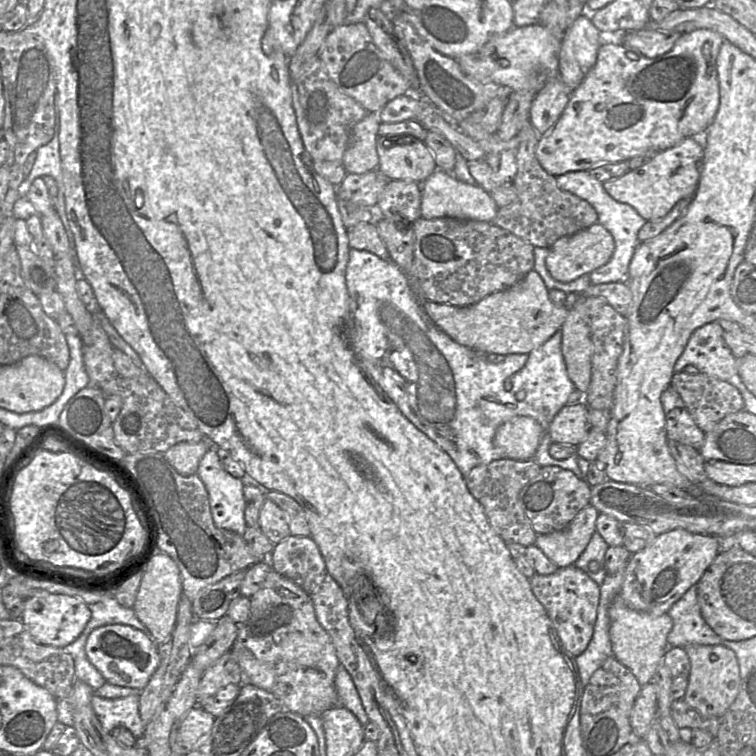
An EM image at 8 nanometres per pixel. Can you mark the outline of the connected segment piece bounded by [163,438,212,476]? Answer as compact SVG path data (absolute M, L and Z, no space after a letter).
M206 438L197 443L180 442L170 447L163 455L179 474L188 476L197 472L201 458L211 446L211 442Z

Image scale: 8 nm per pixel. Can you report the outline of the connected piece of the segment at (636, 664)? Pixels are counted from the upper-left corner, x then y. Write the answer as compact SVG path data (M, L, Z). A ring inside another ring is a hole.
M617 596L609 607L609 618L613 656L632 672L641 686L650 683L667 651L667 637L673 627L671 616L668 613L652 616L633 610Z

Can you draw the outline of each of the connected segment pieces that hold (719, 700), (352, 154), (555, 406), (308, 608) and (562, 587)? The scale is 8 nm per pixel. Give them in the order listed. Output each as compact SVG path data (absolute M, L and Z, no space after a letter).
M688 644L683 648L691 663L683 700L704 717L720 718L740 691L742 679L736 654L723 645Z
M367 113L352 128L349 143L341 161L347 173L364 174L378 168L376 142L381 122L378 113Z
M557 331L550 339L532 350L524 367L508 377L511 379L515 393L524 391L526 397L514 407L514 414L523 413L532 417L540 424L543 431L549 432L550 424L556 414L567 405L569 395L577 390L567 374L566 364L561 351L562 333Z
M272 569L268 573L261 588L249 599L251 603L249 618L244 623L236 623L238 625L238 635L230 649L242 670L244 682L248 682L258 688L270 692L281 701L287 711L296 713L302 717L307 717L309 715L321 717L321 715L327 710L335 706L341 706L338 704L338 694L335 687L335 675L340 662L336 655L331 637L316 619L314 605L307 593L292 580L280 575Z
M575 565L559 568L550 575L535 574L529 578L535 597L551 619L560 643L574 658L583 653L594 632L600 600L599 585Z

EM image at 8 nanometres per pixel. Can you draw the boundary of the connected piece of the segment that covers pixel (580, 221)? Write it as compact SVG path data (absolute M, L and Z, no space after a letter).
M527 122L516 135L519 147L516 154L517 173L512 182L516 189L516 199L511 204L498 209L492 221L534 247L551 248L561 237L571 236L597 223L598 214L591 204L578 196L561 190L556 177L548 174L536 157L536 147L540 136Z

